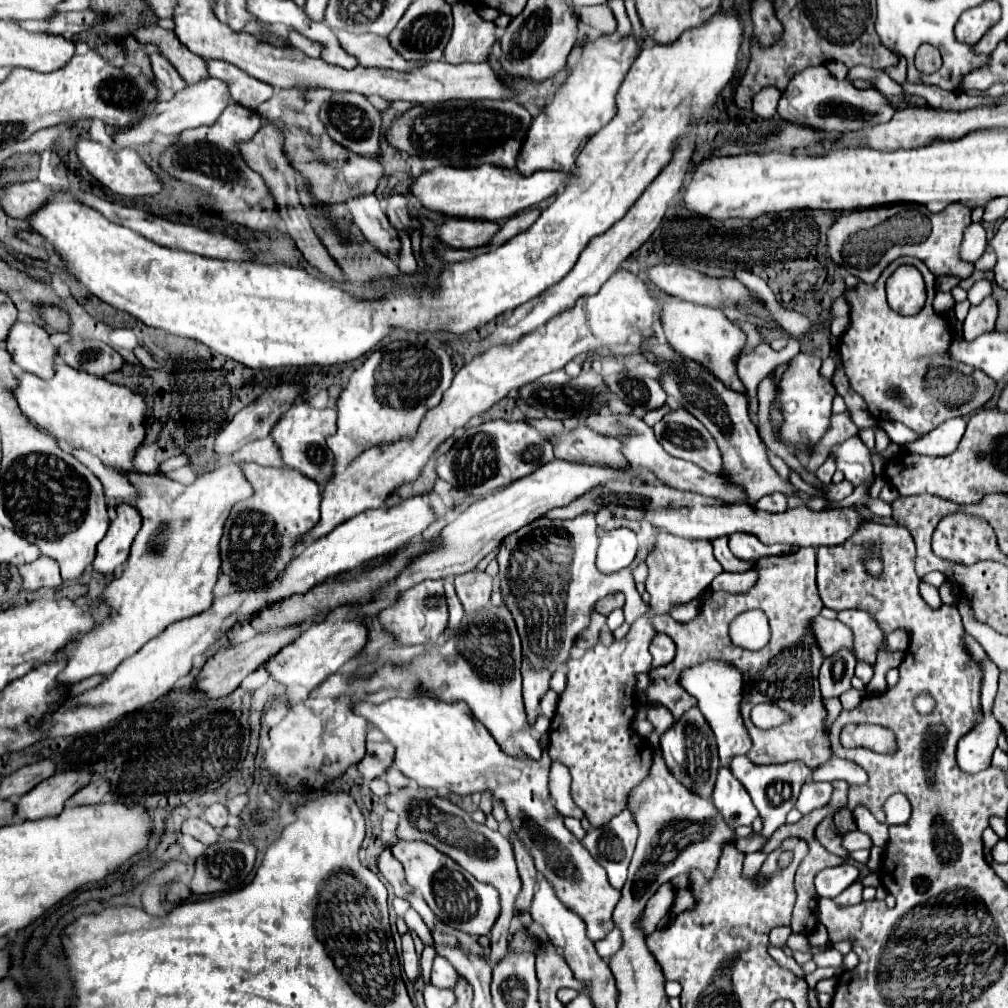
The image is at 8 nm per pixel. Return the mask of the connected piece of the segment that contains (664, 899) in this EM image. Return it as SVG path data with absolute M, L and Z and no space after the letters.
M662 884L654 896L648 900L646 908L644 908L644 914L642 914L642 930L644 934L652 934L656 930L656 924L666 918L670 906L672 906L672 900L674 900L674 888L672 884Z

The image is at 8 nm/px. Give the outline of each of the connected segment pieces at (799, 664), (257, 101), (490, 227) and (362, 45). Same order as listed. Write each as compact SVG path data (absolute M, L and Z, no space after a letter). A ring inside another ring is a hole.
M808 546L798 548L790 554L762 558L754 564L754 570L758 572L758 580L750 590L740 594L712 592L712 596L704 602L700 614L688 624L678 624L670 616L654 618L656 630L668 634L676 642L676 660L650 670L652 684L646 688L646 698L650 704L668 708L674 716L674 722L678 722L682 714L698 704L696 698L686 694L686 690L682 690L680 686L680 674L684 672L684 668L692 668L706 660L722 660L726 664L732 664L742 672L746 680L740 708L744 726L752 738L752 748L746 756L754 764L800 760L814 770L832 756L830 742L824 732L826 710L818 686L818 670L824 662L824 654L816 642L814 632L810 630L810 620L820 614L820 598L816 590L816 548ZM742 608L758 608L768 616L772 638L762 650L752 652L732 644L730 640L730 622L742 612ZM772 698L788 698L776 700L776 706L790 714L790 722L784 722L782 726L772 730L754 728L748 716L752 706L758 702L772 702Z
M208 60L206 64L208 64L208 74L212 78L220 78L230 84L232 100L244 108L256 110L264 100L268 100L274 94L272 86L248 76L234 64L222 60Z
M446 218L438 228L438 238L452 248L478 248L488 244L498 228L496 222Z
M338 34L340 46L358 60L360 66L392 68L392 70L412 70L418 62L406 62L398 52L392 50L390 42L376 34Z

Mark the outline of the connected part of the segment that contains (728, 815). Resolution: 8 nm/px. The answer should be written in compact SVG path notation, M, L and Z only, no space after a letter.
M720 768L712 800L730 830L736 830L738 826L752 826L758 818L758 810L754 808L748 792L740 782L736 782L728 768Z

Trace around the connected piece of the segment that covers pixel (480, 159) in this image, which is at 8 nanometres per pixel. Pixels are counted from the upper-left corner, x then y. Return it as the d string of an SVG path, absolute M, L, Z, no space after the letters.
M452 100L430 106L414 106L388 132L388 142L408 156L440 160L446 166L494 164L516 168L528 126L530 112L512 100Z

